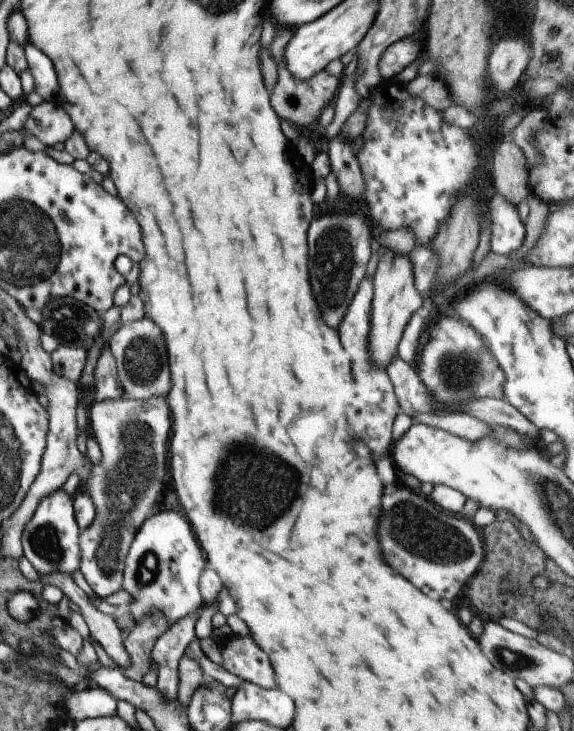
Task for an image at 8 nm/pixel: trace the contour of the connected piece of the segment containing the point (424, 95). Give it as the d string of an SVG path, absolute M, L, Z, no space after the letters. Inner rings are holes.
M431 73L417 76L407 86L410 94L420 96L426 104L436 110L443 111L454 105L452 96L450 96L450 92L448 92L444 81Z

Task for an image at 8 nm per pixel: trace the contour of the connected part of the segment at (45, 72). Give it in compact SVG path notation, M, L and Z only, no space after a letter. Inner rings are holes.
M32 43L25 44L24 50L27 67L30 68L30 74L34 78L34 92L40 94L46 103L53 102L58 92L58 84L52 60L42 50L32 46Z

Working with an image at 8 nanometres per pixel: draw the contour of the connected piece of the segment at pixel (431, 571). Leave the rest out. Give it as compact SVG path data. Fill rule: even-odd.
M406 486L382 496L378 518L378 544L384 562L432 600L452 600L464 582L478 572L486 550L480 528L460 515L441 511L429 497Z

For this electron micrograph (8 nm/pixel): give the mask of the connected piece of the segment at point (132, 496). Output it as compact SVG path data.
M126 397L116 400L95 400L88 407L88 428L100 447L100 462L90 463L92 476L88 480L88 494L96 509L94 522L80 530L80 566L84 579L96 596L112 595L123 589L123 572L129 546L134 542L136 533L144 524L164 480L170 480L170 469L166 466L166 444L172 430L170 410L164 398L132 400Z

